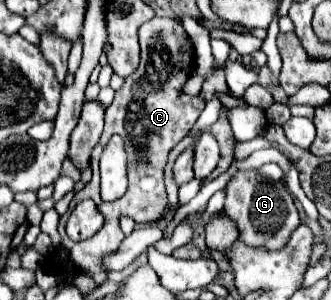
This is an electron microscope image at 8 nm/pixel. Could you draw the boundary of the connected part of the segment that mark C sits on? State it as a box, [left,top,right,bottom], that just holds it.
[46,16,206,284]

